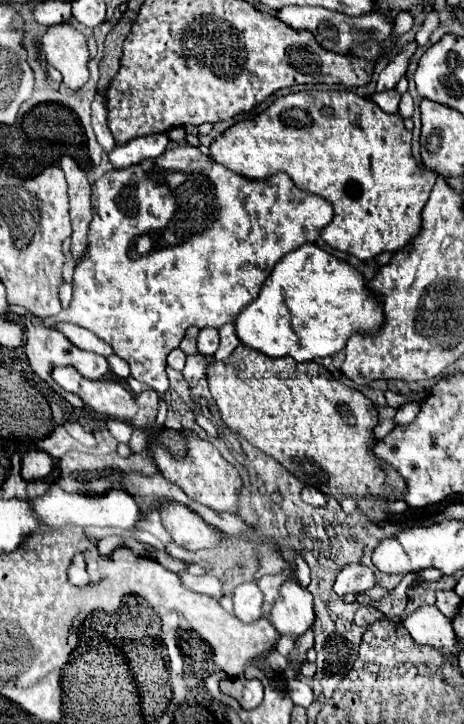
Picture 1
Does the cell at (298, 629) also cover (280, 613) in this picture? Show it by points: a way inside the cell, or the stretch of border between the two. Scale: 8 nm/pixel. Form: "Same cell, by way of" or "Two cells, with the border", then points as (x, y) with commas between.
Same cell, by way of (288, 623)

